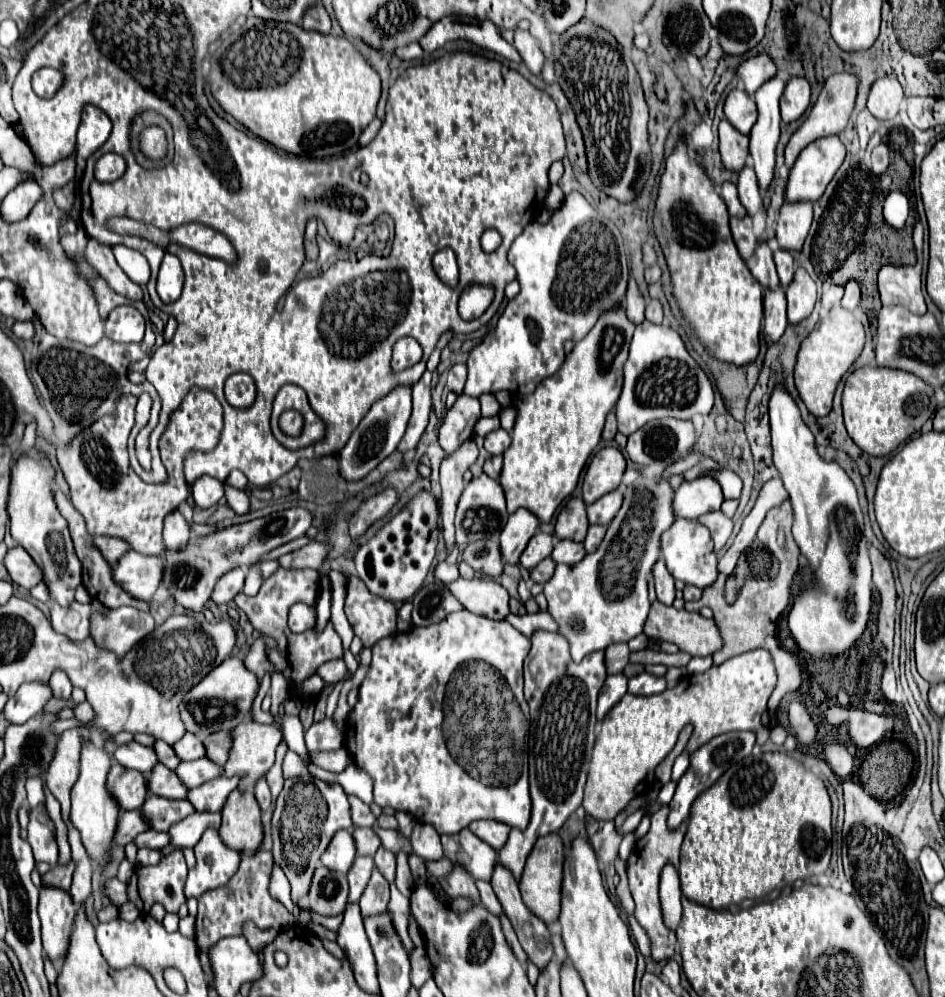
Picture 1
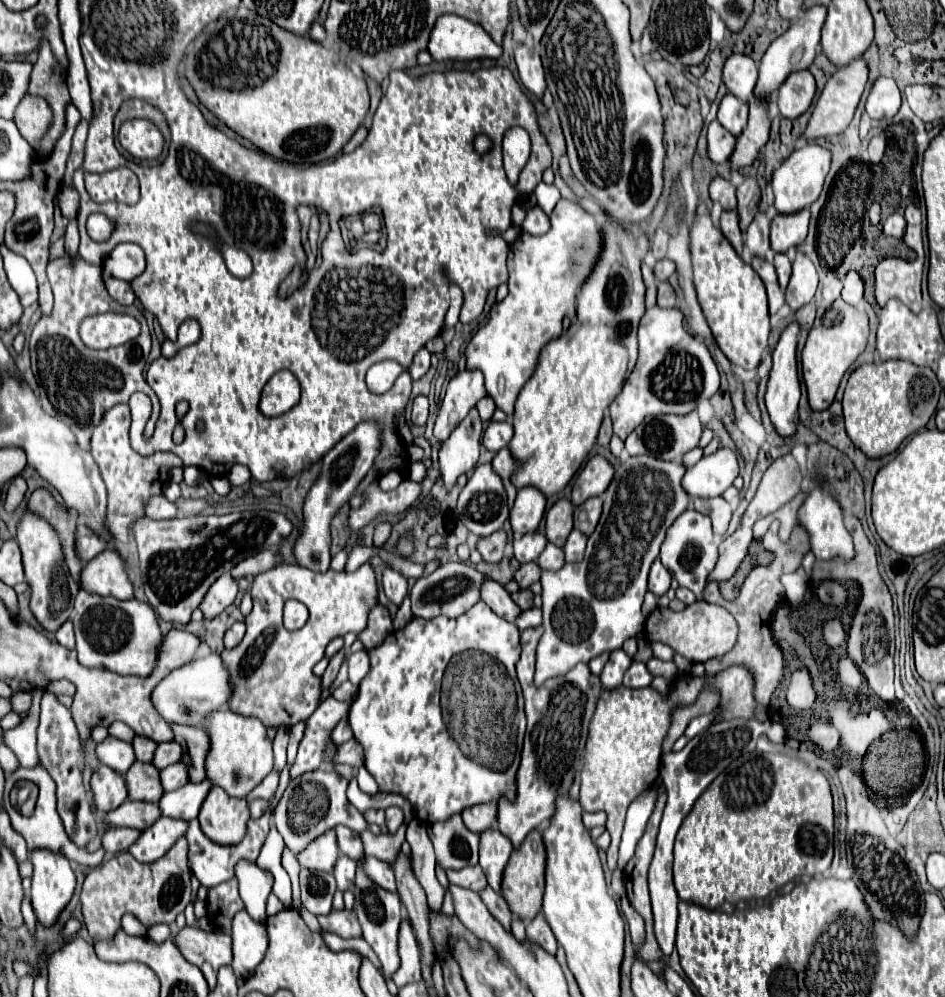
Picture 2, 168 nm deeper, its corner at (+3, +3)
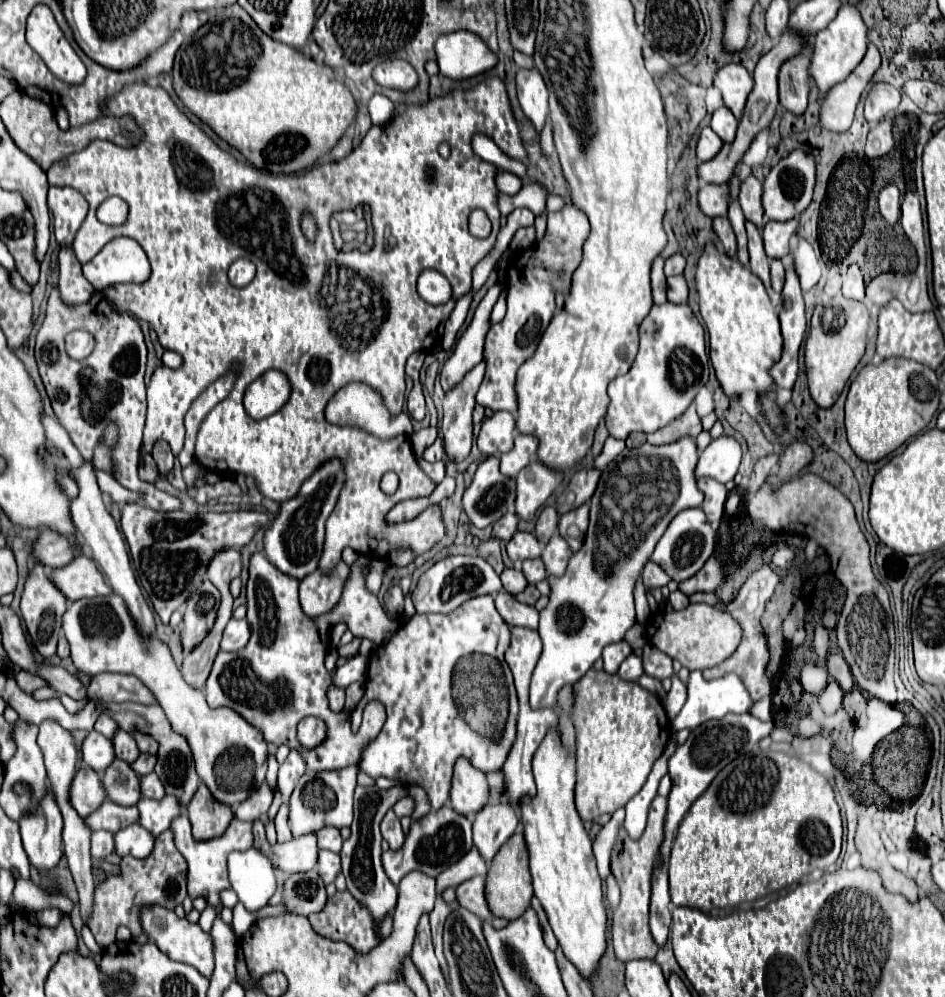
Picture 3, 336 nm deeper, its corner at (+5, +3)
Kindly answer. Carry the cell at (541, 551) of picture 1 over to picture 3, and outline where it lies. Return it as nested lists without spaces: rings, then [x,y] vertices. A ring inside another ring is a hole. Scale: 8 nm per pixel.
[[[514,533],[514,537],[506,543],[506,553],[512,561],[526,561],[526,559],[538,559],[542,553],[542,545],[536,541],[532,533]]]

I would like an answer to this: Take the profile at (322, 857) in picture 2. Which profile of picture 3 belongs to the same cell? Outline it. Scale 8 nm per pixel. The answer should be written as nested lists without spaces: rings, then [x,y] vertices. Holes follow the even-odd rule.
[[[254,821],[254,847],[262,851],[274,869],[280,869],[288,875],[310,871],[316,867],[318,859],[318,847],[316,847],[316,835],[302,835],[291,841],[274,845],[268,843],[262,821]]]

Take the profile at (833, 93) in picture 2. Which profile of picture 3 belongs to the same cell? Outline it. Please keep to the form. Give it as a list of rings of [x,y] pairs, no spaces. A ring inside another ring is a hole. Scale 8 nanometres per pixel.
[[[868,45],[866,57],[860,61],[860,65],[852,71],[852,75],[838,83],[822,101],[822,127],[828,131],[846,131],[852,125],[854,119],[854,109],[860,101],[862,91],[870,83],[872,75],[880,67],[880,53],[876,45]]]

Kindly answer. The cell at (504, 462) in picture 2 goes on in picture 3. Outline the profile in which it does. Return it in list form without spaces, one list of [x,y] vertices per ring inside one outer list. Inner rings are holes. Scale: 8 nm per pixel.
[[[514,435],[514,449],[500,455],[500,471],[508,477],[516,477],[530,461],[536,459],[538,439],[534,435]]]

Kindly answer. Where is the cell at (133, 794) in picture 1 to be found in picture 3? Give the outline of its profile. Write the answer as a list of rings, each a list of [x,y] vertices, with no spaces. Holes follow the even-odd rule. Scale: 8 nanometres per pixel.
[[[80,767],[74,775],[74,783],[70,785],[70,805],[78,815],[88,817],[100,803],[106,799],[106,791],[102,789],[100,775],[90,771],[90,767]]]

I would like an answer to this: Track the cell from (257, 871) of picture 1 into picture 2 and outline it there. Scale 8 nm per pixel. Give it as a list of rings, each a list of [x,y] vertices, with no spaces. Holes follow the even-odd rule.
[[[230,879],[226,883],[220,883],[208,891],[206,899],[208,919],[224,933],[230,933],[232,917],[244,909],[244,903],[240,903],[238,895],[238,883],[236,879]]]

